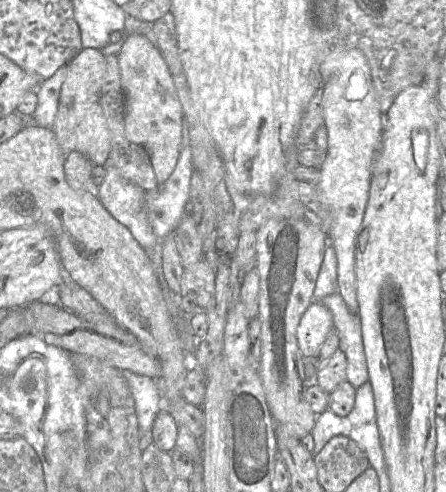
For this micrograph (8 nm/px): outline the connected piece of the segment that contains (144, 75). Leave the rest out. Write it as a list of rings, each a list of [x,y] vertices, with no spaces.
[[[129,34],[117,54],[125,101],[125,134],[132,143],[144,147],[157,181],[168,180],[180,154],[184,109],[168,64],[162,53],[146,36]]]

